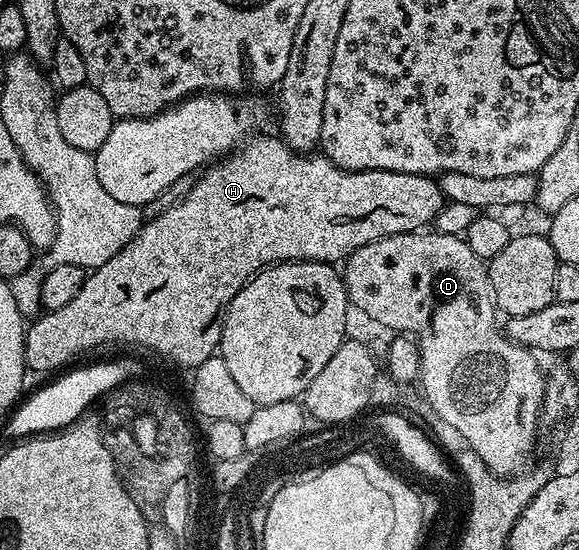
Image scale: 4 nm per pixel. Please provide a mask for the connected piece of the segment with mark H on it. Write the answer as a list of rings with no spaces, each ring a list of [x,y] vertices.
[[[259,134],[256,138],[248,137],[238,148],[230,151],[226,156],[212,161],[196,177],[192,190],[184,198],[175,202],[160,215],[148,217],[134,240],[125,244],[125,248],[115,250],[112,253],[112,258],[110,256],[104,257],[96,265],[100,266],[95,271],[92,269],[88,273],[85,284],[81,284],[81,292],[77,292],[77,296],[73,296],[73,300],[69,300],[69,304],[65,304],[65,308],[40,313],[32,321],[36,322],[32,326],[30,323],[25,330],[23,351],[25,352],[28,371],[34,372],[36,370],[39,374],[47,374],[50,370],[62,371],[74,363],[71,361],[82,350],[95,350],[98,346],[109,345],[110,342],[124,342],[127,346],[144,346],[145,349],[152,350],[153,353],[160,354],[161,357],[168,358],[169,361],[176,362],[179,366],[188,366],[188,368],[200,366],[218,351],[221,332],[223,331],[221,315],[233,300],[233,296],[237,296],[237,292],[241,292],[241,288],[254,274],[266,270],[268,266],[277,262],[342,263],[353,252],[357,252],[357,248],[361,248],[373,240],[381,240],[394,234],[419,232],[430,227],[445,204],[441,188],[434,177],[425,174],[389,172],[388,170],[343,170],[331,163],[328,158],[304,156],[295,150],[290,150],[283,143],[282,137],[272,134]]]

